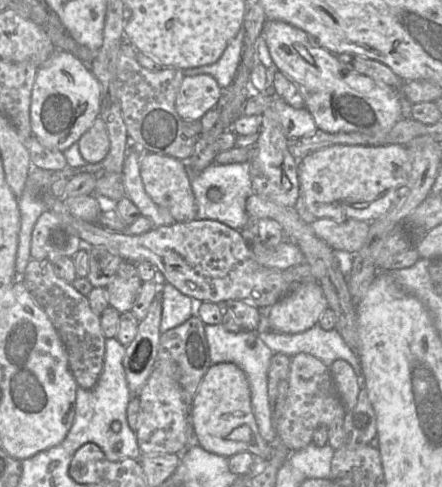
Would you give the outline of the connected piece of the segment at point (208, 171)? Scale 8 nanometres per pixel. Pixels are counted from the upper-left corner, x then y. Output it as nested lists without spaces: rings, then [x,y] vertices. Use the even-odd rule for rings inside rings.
[[[250,161],[233,164],[212,163],[199,173],[191,171],[186,162],[184,165],[195,197],[196,219],[215,220],[239,231],[250,225],[245,211],[246,199],[254,193],[250,178]],[[212,187],[221,192],[221,198],[217,202],[207,197],[207,191]]]

